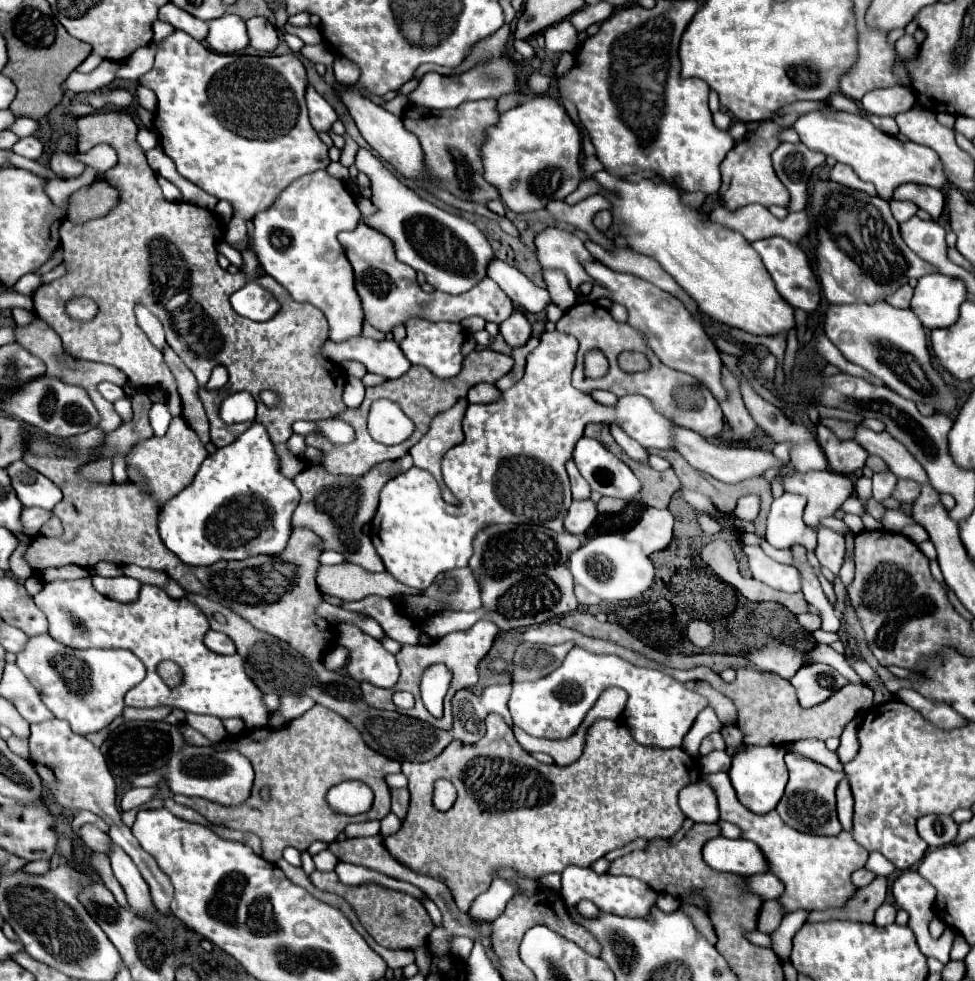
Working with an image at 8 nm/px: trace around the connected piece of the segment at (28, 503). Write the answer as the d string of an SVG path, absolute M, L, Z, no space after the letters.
M24 461L8 465L6 473L24 507L42 507L50 511L62 499L60 489L50 479L28 467Z

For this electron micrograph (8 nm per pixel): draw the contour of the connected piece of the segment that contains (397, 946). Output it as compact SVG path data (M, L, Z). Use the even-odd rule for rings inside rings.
M312 873L310 881L320 891L328 891L328 893L336 893L336 895L344 897L356 911L364 929L374 937L374 941L378 945L382 945L386 949L405 950L422 947L434 929L434 923L432 923L432 919L428 919L428 913L422 907L422 903L418 899L412 899L406 893L392 891L392 889L386 889L386 887L380 887L374 883L360 885L360 887L346 887L338 881L336 873Z

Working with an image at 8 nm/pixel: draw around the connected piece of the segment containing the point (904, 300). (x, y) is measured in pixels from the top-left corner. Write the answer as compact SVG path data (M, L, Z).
M902 285L894 295L890 295L886 301L890 303L890 305L894 305L894 307L908 307L908 303L910 303L910 299L912 299L912 293L914 293L914 289L910 287L910 285Z

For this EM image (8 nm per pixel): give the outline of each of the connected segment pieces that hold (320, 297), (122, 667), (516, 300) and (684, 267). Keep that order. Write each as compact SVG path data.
M324 169L316 171L312 175L304 175L296 181L292 181L280 193L276 203L268 211L256 213L256 217L252 221L254 221L252 235L248 235L242 243L230 245L230 247L238 249L240 253L250 249L256 255L256 259L260 261L260 265L264 267L264 271L268 275L272 275L292 295L294 301L302 301L302 303L310 303L310 305L318 307L330 323L330 339L334 343L342 343L350 337L360 335L360 331L362 331L360 299L356 297L356 289L354 289L352 267L348 265L348 259L344 257L344 249L338 245L338 239L336 239L336 235L340 231L352 231L352 229L356 229L356 225L360 221L360 211L358 211L352 195L346 191L344 183L330 177Z
M50 635L30 637L20 653L16 665L26 675L30 685L40 693L42 703L58 717L70 723L78 735L96 733L112 723L124 711L124 693L144 679L144 665L132 651L124 649L88 649L78 651L58 645Z
M494 259L488 267L488 277L500 285L500 289L512 299L514 307L522 305L522 311L538 313L550 305L550 295L546 289L536 287L526 275L500 259Z
M606 171L594 173L594 179L604 187L602 195L614 205L612 211L612 227L606 231L606 235L612 239L616 233L630 239L630 247L642 255L654 257L664 265L664 271L668 271L676 283L698 303L698 309L708 315L712 321L742 329L750 335L768 337L768 335L788 335L796 321L794 321L794 309L788 305L780 293L776 293L772 277L768 277L764 265L760 265L760 255L750 247L750 243L740 237L740 233L724 229L720 225L714 225L712 221L700 221L700 211L692 211L680 203L680 191L672 185L666 185L666 181L660 181L658 185L650 179L642 181L622 181Z

